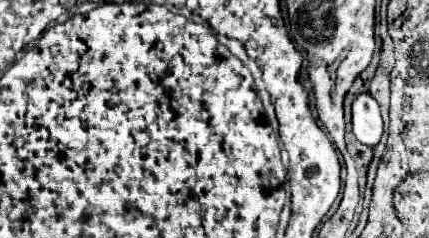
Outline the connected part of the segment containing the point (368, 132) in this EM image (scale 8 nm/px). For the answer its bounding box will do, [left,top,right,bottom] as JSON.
[351,92,383,146]

